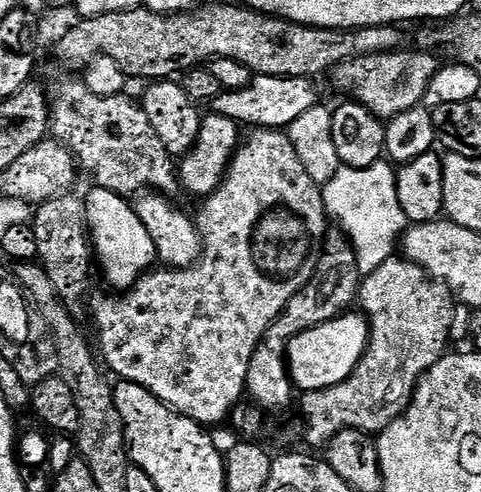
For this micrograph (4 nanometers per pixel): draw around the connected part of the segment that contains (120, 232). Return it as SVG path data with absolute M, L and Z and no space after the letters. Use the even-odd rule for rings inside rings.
M94 187L91 190L90 194L85 194L84 204L86 227L90 231L97 264L99 261L103 265L102 273L114 291L128 290L155 264L152 235L148 235L148 227L140 223L133 204L127 198L107 189Z

